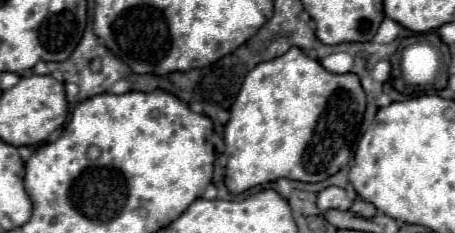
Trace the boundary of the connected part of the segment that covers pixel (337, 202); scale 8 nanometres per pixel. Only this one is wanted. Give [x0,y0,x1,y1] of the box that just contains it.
[316,187,352,213]

